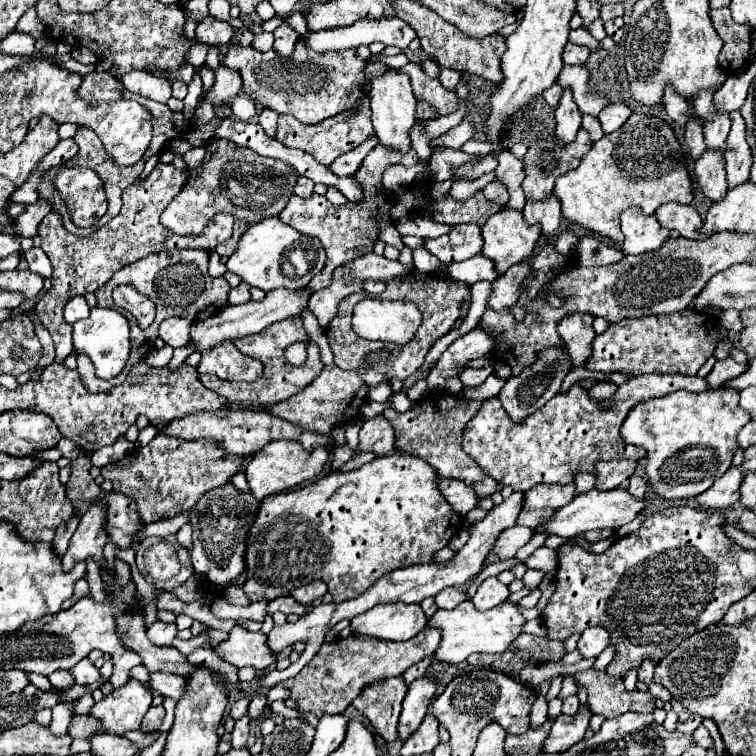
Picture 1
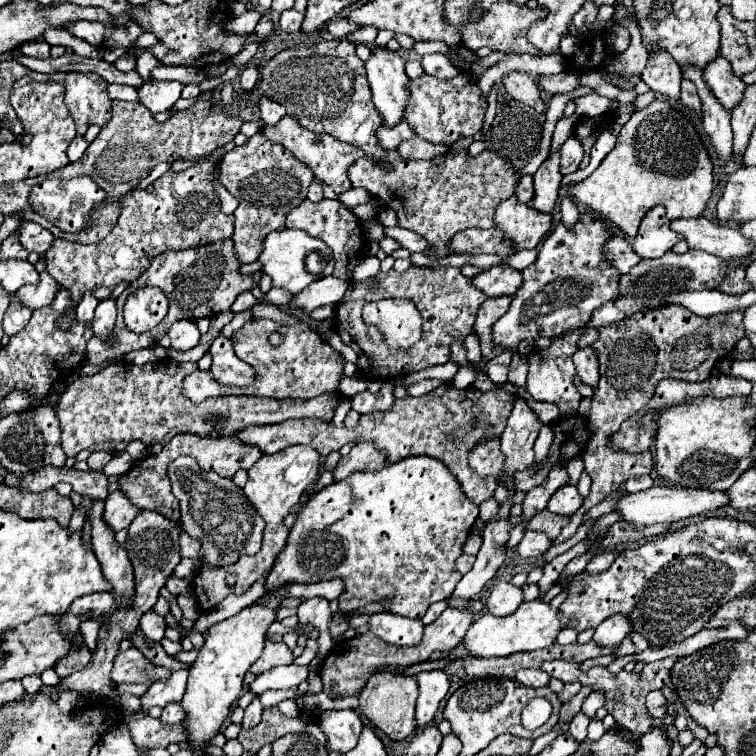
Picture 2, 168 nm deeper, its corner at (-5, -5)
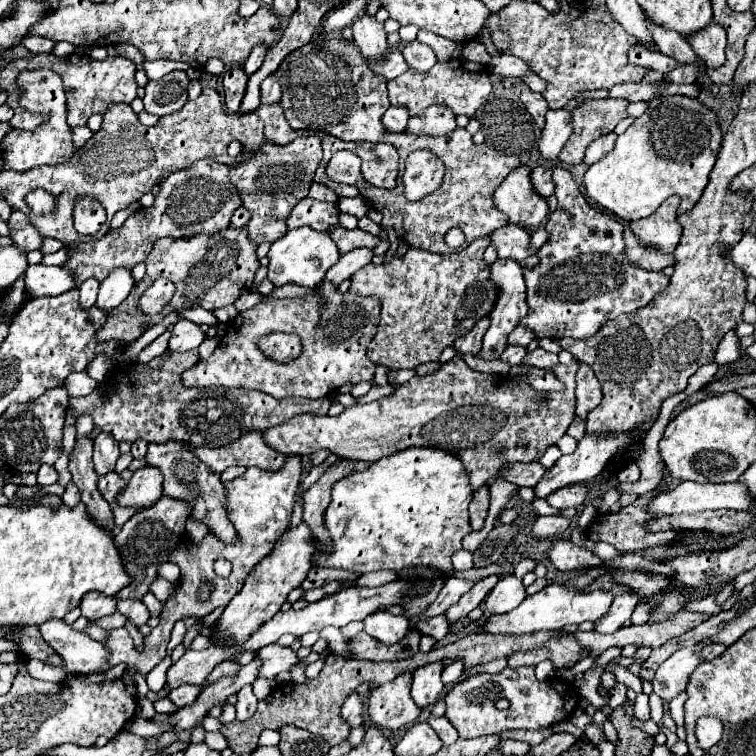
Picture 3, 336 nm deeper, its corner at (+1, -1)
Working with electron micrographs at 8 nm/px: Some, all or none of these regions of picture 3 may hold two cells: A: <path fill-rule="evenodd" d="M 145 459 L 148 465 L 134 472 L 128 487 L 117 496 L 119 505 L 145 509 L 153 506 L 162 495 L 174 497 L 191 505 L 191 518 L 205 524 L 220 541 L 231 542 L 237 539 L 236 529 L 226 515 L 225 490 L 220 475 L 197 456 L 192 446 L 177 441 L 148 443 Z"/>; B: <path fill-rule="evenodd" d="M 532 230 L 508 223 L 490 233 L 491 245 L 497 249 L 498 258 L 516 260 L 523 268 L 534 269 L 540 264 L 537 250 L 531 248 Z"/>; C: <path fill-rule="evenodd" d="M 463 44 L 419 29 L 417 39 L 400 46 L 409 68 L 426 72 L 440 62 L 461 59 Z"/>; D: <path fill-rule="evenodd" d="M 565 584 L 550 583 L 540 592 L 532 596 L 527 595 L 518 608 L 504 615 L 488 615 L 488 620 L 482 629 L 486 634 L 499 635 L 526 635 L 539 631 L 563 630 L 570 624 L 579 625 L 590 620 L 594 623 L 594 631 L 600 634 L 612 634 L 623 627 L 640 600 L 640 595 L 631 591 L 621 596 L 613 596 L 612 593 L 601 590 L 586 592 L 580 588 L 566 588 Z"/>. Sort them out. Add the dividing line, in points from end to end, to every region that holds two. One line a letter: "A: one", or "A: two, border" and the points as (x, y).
A: two, border (148, 465), (154, 465), (163, 475), (163, 494)
B: one
C: two, border (416, 39), (425, 43), (433, 51), (437, 60)
D: two, border (615, 596), (607, 612), (594, 623)

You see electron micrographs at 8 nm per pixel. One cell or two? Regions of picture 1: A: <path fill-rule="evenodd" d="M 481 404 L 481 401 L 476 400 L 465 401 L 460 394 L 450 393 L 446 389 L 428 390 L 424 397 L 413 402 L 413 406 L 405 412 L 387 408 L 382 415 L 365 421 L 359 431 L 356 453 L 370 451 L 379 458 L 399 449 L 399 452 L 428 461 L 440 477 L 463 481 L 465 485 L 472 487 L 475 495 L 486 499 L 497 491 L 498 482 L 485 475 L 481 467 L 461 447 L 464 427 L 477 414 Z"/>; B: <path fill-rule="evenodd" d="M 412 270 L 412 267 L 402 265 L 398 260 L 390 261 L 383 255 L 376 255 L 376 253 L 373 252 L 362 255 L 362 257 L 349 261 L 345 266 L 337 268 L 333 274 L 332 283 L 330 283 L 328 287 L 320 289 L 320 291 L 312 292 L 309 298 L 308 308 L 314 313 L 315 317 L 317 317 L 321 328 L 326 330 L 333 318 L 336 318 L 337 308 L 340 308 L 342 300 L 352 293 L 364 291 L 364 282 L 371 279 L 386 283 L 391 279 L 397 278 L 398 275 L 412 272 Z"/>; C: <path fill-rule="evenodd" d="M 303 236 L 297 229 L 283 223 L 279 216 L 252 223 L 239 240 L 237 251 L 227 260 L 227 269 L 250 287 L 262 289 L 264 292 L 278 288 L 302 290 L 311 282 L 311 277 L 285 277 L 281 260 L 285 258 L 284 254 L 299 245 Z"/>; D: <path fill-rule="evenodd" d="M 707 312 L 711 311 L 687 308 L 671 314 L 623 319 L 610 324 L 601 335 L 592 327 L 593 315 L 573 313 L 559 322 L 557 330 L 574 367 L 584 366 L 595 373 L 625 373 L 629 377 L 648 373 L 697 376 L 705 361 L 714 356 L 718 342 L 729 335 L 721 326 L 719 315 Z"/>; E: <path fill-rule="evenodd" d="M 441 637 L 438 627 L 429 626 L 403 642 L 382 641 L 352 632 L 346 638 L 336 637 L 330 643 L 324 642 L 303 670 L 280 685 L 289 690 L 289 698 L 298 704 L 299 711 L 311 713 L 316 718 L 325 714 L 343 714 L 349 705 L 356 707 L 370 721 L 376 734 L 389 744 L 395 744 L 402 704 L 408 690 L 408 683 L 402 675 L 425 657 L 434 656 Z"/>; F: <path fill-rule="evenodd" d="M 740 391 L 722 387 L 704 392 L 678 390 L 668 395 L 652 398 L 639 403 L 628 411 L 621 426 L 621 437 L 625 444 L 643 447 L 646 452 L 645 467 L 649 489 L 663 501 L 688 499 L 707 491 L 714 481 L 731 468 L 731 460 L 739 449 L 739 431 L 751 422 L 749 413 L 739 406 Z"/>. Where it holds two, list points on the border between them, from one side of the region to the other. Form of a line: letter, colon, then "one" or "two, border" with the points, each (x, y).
A: two, border (383, 415), (394, 431), (394, 448)
B: one
C: one
D: two, border (596, 334), (592, 338), (591, 352), (584, 366)
E: two, border (401, 676), (387, 676), (368, 683), (352, 699), (352, 704)
F: one

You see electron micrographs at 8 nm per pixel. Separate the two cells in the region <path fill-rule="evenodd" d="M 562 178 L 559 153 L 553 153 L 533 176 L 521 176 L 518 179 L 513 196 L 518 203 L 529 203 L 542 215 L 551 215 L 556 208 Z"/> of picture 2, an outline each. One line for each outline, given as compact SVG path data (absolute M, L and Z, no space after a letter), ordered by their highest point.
M553 153L533 174L534 197L529 206L542 215L551 215L556 208L562 178L559 153Z
M521 176L515 184L513 196L518 200L518 203L527 204L534 197L533 176Z

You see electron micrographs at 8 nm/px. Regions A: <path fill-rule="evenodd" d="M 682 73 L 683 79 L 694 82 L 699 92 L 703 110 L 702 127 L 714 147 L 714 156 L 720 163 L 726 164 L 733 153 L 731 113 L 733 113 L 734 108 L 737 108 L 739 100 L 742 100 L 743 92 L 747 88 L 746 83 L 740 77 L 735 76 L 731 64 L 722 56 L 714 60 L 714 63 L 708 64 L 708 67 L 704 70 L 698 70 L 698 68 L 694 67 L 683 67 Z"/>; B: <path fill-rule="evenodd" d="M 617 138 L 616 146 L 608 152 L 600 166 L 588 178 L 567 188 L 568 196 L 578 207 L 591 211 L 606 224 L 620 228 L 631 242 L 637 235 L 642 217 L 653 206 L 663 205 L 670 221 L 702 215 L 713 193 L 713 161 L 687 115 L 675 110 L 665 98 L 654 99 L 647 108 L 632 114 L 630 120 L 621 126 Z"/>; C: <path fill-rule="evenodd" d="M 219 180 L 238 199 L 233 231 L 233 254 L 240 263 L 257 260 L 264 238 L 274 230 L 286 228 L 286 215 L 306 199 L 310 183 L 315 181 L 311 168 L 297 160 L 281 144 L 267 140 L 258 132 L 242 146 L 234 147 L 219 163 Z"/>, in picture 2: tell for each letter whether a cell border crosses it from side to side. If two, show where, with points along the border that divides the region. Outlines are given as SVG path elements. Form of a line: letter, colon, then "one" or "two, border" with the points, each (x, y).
A: two, border (703, 70), (702, 78), (709, 92), (730, 113)
B: one
C: one

